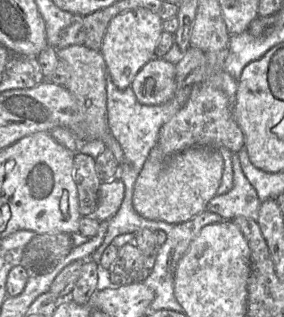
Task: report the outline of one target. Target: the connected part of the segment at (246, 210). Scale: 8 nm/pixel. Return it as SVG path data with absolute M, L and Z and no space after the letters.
M232 153L233 187L222 195L215 195L206 205L206 210L225 220L244 216L257 221L261 201L255 188L245 176L237 153Z

